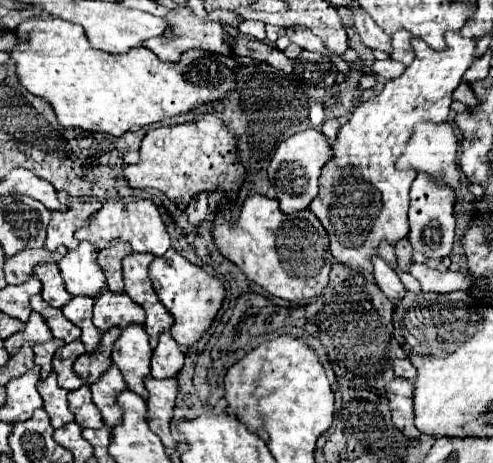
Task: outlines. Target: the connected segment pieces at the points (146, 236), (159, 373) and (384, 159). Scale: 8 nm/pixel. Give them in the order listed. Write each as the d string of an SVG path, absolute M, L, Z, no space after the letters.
M108 201L92 217L90 225L80 227L76 231L76 239L90 241L94 251L100 251L104 241L114 241L114 239L128 241L132 245L132 253L152 253L154 257L162 257L170 249L170 237L166 233L166 225L152 201L134 201L134 203Z
M166 331L160 335L158 347L152 355L152 377L154 379L168 379L176 377L184 365L184 351Z
M450 31L446 33L446 45L446 51L434 51L422 39L414 37L412 47L416 49L416 59L412 65L404 75L388 81L378 97L364 101L352 111L350 121L340 127L332 145L334 157L322 169L320 193L312 201L310 211L328 231L334 259L358 273L372 273L372 257L378 255L382 241L396 245L408 235L408 193L416 173L398 171L396 159L404 153L418 119L430 123L446 121L452 93L460 85L466 69L476 61L476 39L464 39L460 33Z

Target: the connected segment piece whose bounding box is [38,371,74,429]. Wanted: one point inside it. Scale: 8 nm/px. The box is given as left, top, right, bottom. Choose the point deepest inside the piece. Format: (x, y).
(55, 399)

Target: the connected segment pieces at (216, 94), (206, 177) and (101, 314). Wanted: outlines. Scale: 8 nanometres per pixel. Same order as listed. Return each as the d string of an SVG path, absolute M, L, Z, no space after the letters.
M56 17L26 19L16 29L16 35L18 45L10 53L10 57L16 61L16 75L30 93L46 99L54 107L62 127L78 127L84 131L110 133L120 137L126 131L188 113L200 105L224 101L236 89L234 71L220 59L220 55L210 51L186 51L178 63L164 63L146 47L132 49L126 55L112 55L92 49L82 27Z
M210 113L196 123L148 131L140 145L140 159L134 165L126 165L124 179L136 189L158 189L184 209L200 193L222 191L230 201L236 201L238 189L244 181L244 167L238 161L234 135L216 113Z
M102 291L102 295L94 303L94 325L98 327L100 333L112 329L112 327L128 327L130 323L134 325L144 325L144 311L138 307L126 293L112 293L112 291Z

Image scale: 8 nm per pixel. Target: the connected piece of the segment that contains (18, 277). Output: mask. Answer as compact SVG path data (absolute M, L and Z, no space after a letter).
M46 247L42 249L26 249L20 251L18 255L6 259L6 283L8 285L22 285L30 279L34 267L38 263L58 263L64 255L68 253L66 247L58 247L56 251L48 251Z

